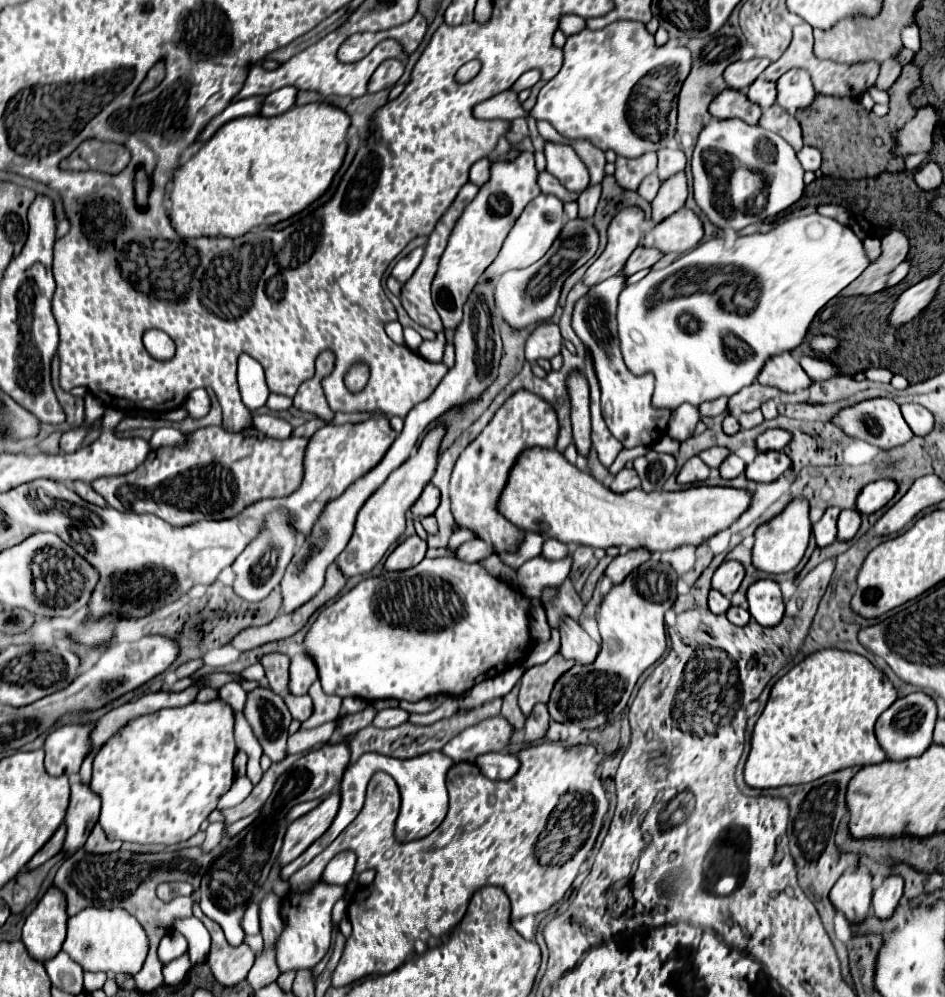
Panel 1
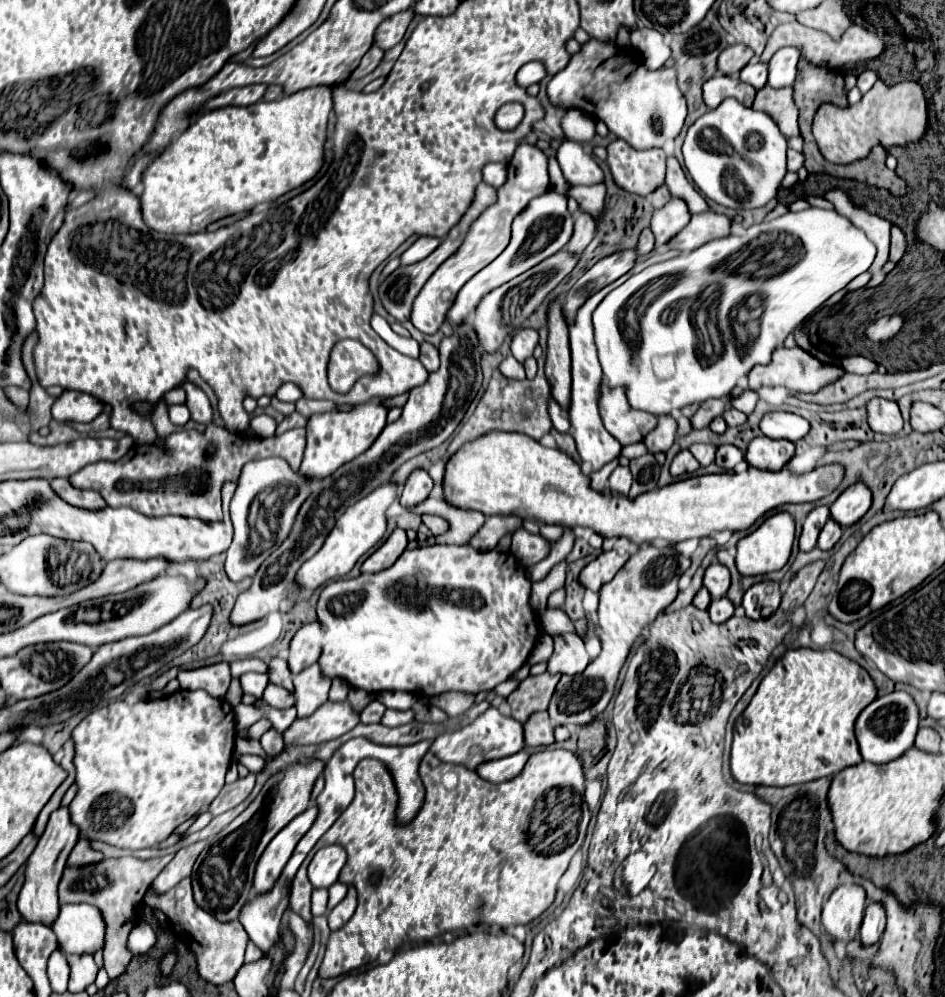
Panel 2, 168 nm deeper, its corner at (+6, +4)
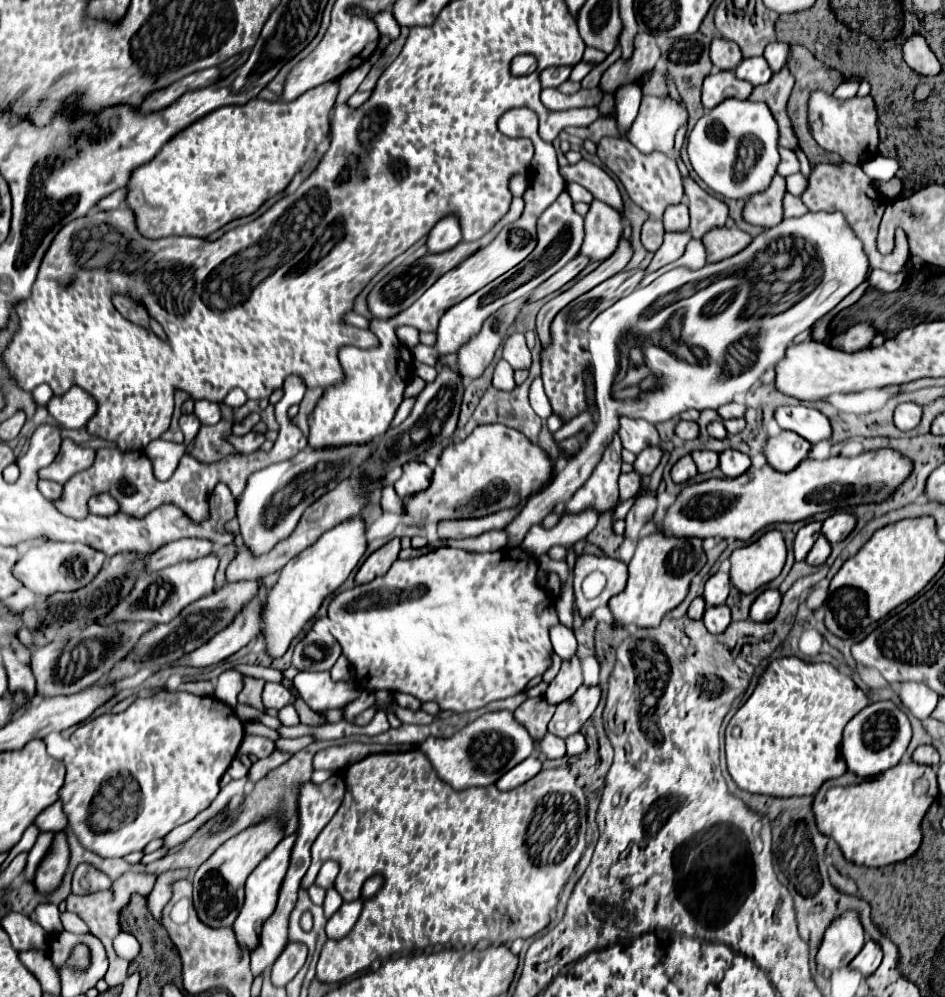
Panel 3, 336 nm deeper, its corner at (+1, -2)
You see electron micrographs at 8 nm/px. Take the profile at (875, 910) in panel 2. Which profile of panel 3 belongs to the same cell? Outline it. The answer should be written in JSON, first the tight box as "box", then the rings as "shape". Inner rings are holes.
{"box":[850,940,882,976],"shape":[[[866,940],[864,948],[860,950],[860,954],[850,962],[852,968],[860,970],[864,976],[872,974],[882,962],[882,946],[874,940]]]}

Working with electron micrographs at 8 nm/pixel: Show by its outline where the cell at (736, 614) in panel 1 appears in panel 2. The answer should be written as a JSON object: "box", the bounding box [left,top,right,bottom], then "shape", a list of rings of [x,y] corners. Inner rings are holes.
{"box":[709,598,735,624],"shape":[[[717,598],[717,600],[713,600],[711,604],[709,604],[709,618],[711,618],[711,622],[715,622],[715,624],[721,624],[721,622],[727,622],[731,616],[733,616],[733,612],[735,612],[735,606],[733,606],[733,602],[729,600],[729,598]]]}

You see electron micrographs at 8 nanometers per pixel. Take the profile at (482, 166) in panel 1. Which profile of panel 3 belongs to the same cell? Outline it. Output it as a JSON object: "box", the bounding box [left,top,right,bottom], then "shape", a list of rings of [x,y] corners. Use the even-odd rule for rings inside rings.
{"box":[510,174,528,196],"shape":[[[516,174],[514,178],[510,178],[510,192],[512,192],[512,196],[522,196],[524,190],[526,190],[526,184],[528,184],[528,180],[526,180],[524,174]]]}

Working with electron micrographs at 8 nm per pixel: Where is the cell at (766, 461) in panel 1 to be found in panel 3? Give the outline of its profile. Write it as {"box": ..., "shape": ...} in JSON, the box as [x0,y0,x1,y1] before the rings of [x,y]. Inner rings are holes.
{"box":[764,430,812,472],"shape":[[[784,430],[778,436],[768,438],[766,448],[764,448],[764,456],[774,470],[790,472],[808,456],[810,448],[812,448],[810,442],[806,442],[798,434]]]}

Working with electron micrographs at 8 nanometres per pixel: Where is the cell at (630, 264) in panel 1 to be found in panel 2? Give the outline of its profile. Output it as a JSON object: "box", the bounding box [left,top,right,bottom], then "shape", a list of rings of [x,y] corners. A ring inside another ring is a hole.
{"box":[637,228,655,256],"shape":[[[645,228],[645,230],[641,232],[641,236],[639,236],[637,254],[639,254],[639,256],[643,256],[643,254],[649,254],[649,252],[653,252],[653,248],[655,248],[655,236],[653,236],[651,228]]]}

